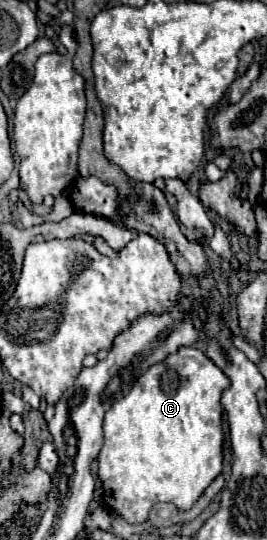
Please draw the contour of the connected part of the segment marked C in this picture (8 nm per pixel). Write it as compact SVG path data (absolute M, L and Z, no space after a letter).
M179 347L177 353L171 353L163 363L159 365L153 365L147 369L145 375L141 375L137 379L137 383L133 385L133 389L123 397L119 399L111 411L105 413L105 425L103 425L103 431L105 431L105 443L99 451L99 481L103 483L103 499L105 499L105 505L121 515L127 523L147 523L149 519L149 511L153 509L155 503L173 503L179 511L189 511L193 507L193 503L201 497L201 493L211 485L211 481L221 473L221 463L223 463L223 431L221 431L221 415L223 415L223 409L221 409L221 393L229 387L229 379L227 375L199 349L199 347Z

